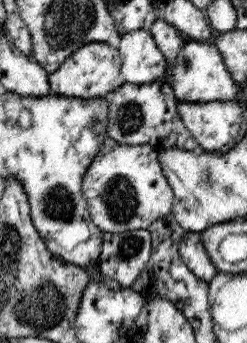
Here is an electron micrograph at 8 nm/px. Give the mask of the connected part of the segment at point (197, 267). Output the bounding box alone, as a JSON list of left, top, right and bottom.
[178,232,219,284]

